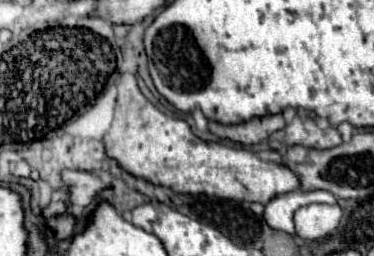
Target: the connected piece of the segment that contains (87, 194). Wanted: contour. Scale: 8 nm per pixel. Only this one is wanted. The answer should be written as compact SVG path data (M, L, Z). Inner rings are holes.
M63 171L61 173L61 179L63 179L63 183L69 189L69 201L73 205L79 205L79 207L89 205L91 199L101 189L105 189L109 185L103 179L87 173L87 171Z

